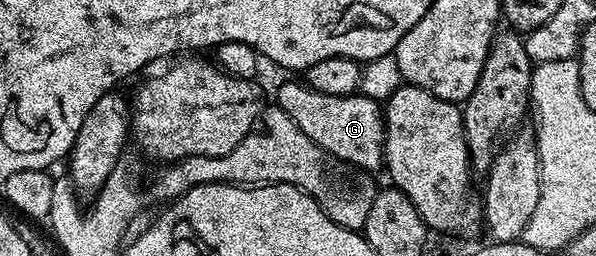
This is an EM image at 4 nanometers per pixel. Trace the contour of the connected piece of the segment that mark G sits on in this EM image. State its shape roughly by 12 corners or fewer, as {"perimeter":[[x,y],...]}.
{"perimeter":[[285,82],[275,105],[326,155],[385,165],[385,116],[365,94]]}

